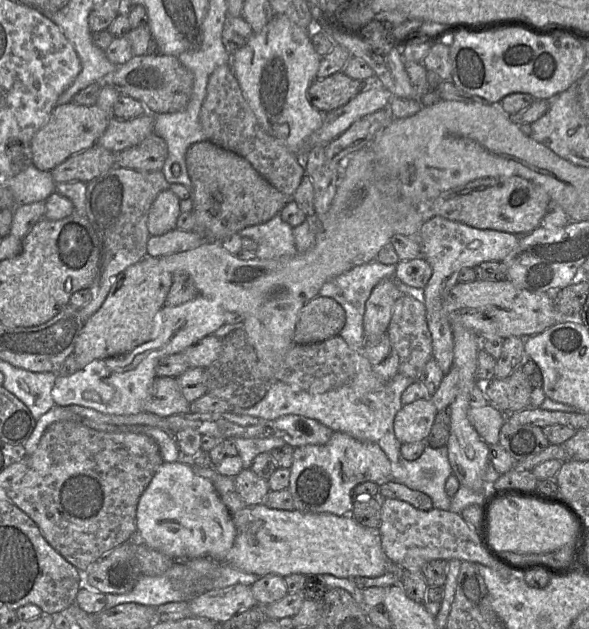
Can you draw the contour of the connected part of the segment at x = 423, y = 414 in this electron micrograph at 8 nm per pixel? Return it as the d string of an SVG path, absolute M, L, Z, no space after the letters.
M420 399L403 405L394 419L394 434L401 444L424 441L438 411L432 401Z

